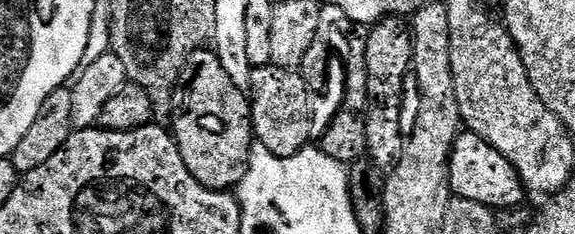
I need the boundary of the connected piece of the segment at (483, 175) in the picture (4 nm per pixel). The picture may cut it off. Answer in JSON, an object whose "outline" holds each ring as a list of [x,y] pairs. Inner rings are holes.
{"outline":[[[465,130],[452,146],[448,178],[451,192],[457,198],[497,210],[516,207],[526,196],[526,189],[513,166],[484,138],[469,130]]]}

